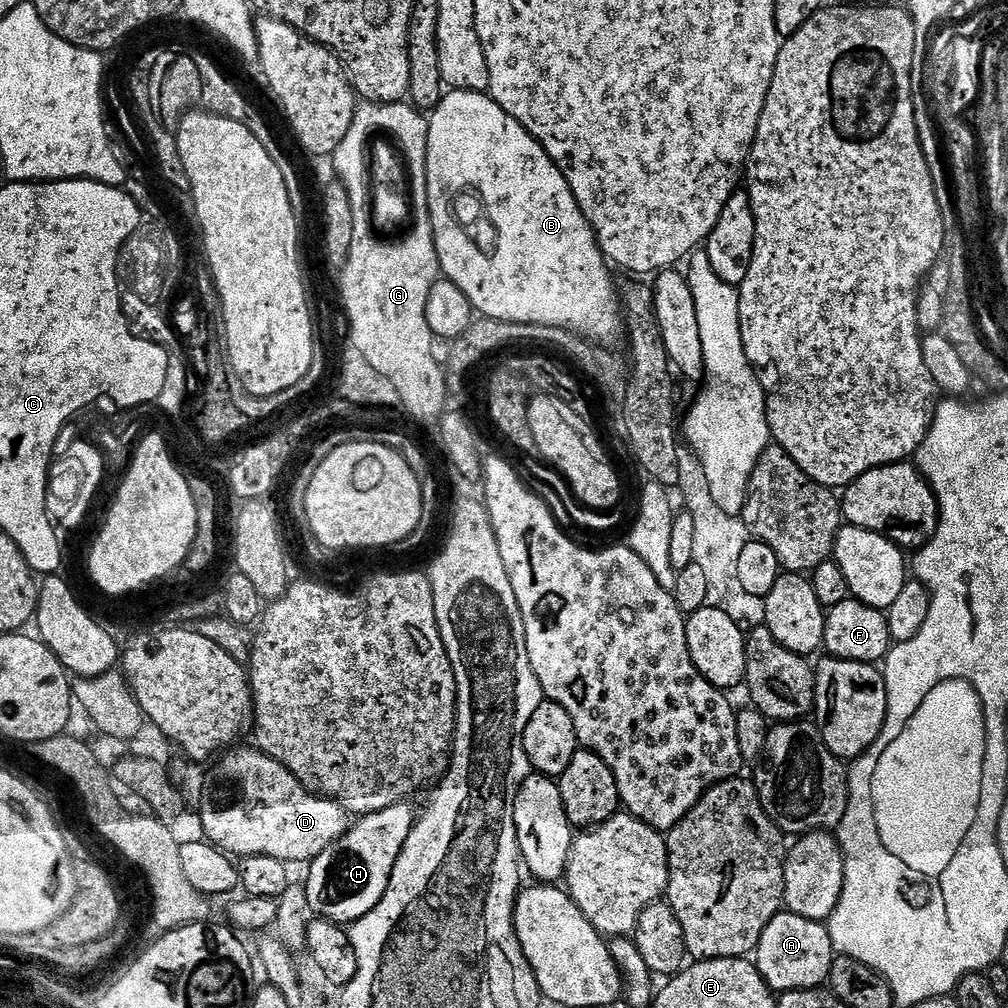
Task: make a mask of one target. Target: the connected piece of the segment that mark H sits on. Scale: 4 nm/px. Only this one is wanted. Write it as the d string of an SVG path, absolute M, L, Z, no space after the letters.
M401 802L386 806L386 810L359 817L347 834L326 846L322 854L310 861L305 890L317 917L350 926L382 902L382 894L386 894L390 886L390 874L394 874L394 862L398 862L398 854L402 854L402 846L406 838L410 838L418 819L418 812L410 805Z

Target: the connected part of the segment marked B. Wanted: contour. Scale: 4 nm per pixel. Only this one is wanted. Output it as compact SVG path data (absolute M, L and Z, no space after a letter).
M448 90L443 93L440 104L430 112L429 144L426 150L426 194L429 198L429 218L433 226L434 246L437 248L440 271L466 298L470 298L473 309L481 317L501 320L502 322L518 322L519 324L537 324L538 326L562 327L585 336L592 342L612 340L623 333L626 328L626 316L622 311L622 296L616 292L616 284L612 281L613 269L606 259L595 230L576 205L574 194L558 166L546 154L546 150L532 137L513 116L506 114L502 106L493 100L488 92L465 92Z

